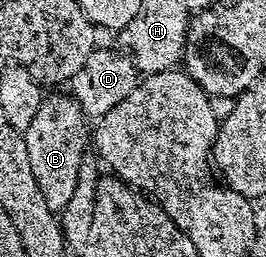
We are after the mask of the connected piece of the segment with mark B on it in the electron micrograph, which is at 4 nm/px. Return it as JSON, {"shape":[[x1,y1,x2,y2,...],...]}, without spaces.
{"shape":[[52,92,45,95,38,112,34,114,34,119,30,122,29,128,23,131,34,176,48,206,55,212,63,211,66,204,70,202,70,197,74,196,78,172,81,168,81,156,85,154,80,151,80,144,82,144,80,138,62,138,62,134,58,132,58,124,62,124,64,112,72,112,72,108,66,108,66,106,72,106,70,104,71,97,64,92]]}

